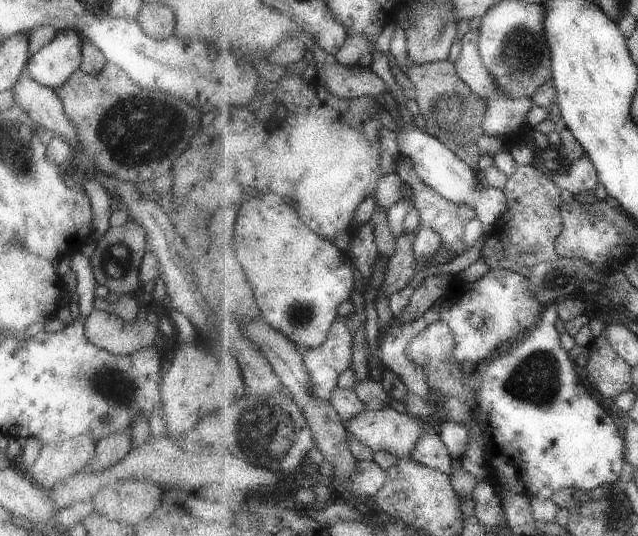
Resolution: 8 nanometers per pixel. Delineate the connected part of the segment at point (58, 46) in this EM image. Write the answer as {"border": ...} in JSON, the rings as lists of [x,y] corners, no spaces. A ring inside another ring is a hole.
{"border":[[[59,28],[47,45],[28,57],[23,71],[35,83],[54,90],[78,68],[82,42],[77,31]]]}

